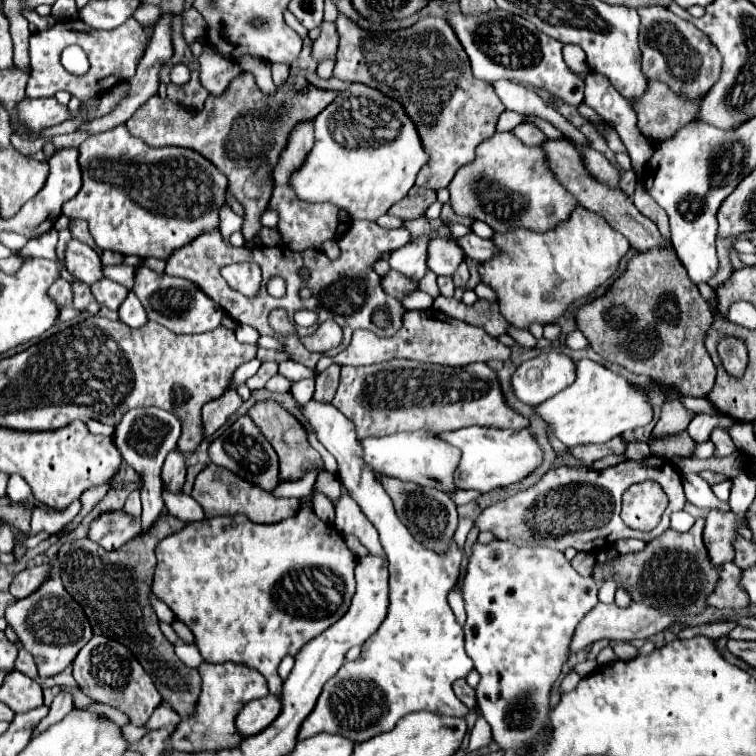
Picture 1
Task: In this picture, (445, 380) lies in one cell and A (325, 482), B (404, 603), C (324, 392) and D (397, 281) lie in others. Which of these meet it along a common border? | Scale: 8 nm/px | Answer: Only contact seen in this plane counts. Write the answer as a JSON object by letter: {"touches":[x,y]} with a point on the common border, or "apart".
{"A":"apart","B":{"touches":[347,418]},"C":{"touches":[338,384]},"D":"apart"}

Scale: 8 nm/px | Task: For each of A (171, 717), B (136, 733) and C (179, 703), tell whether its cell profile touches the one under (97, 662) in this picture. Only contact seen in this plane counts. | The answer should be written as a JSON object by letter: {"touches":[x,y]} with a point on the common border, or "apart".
{"A":{"touches":[152,712]},"B":{"touches":[136,725]},"C":{"touches":[137,660]}}

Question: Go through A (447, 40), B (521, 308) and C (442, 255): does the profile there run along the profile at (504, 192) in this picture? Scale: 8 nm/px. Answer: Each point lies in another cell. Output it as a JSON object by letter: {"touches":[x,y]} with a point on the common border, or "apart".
{"A":{"touches":[473,159]},"B":{"touches":[535,231]},"C":"apart"}

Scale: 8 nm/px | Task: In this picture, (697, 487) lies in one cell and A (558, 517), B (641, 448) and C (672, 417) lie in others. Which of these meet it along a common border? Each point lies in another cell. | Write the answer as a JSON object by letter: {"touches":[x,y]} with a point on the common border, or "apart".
{"A":{"touches":[682,489]},"B":"apart","C":"apart"}

